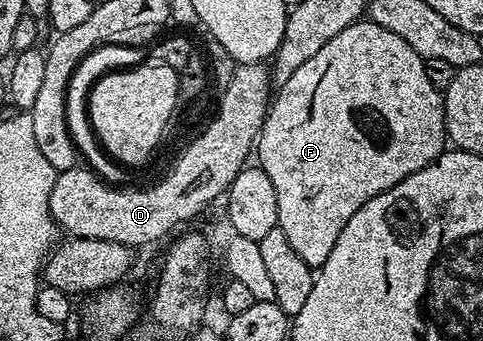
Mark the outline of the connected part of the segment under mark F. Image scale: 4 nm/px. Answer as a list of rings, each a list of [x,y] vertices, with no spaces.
[[[369,20],[353,22],[348,28],[344,28],[344,32],[332,36],[332,40],[328,40],[328,44],[324,44],[324,48],[320,48],[320,52],[312,56],[312,60],[304,60],[304,64],[300,64],[300,68],[292,72],[288,84],[277,87],[267,109],[262,131],[258,133],[256,162],[264,172],[268,172],[268,180],[272,180],[272,188],[276,188],[278,229],[284,232],[284,236],[288,236],[288,244],[292,244],[296,256],[300,256],[304,264],[311,268],[322,266],[324,260],[328,260],[328,252],[332,252],[336,244],[336,236],[344,232],[344,224],[348,224],[348,220],[352,220],[352,216],[356,216],[356,212],[360,212],[360,208],[364,208],[364,204],[368,204],[372,196],[380,196],[380,192],[388,192],[388,188],[400,184],[400,180],[404,180],[412,172],[420,172],[420,168],[437,160],[447,149],[443,97],[443,91],[436,89],[432,80],[428,80],[426,63],[412,50],[411,45],[387,28]]]

